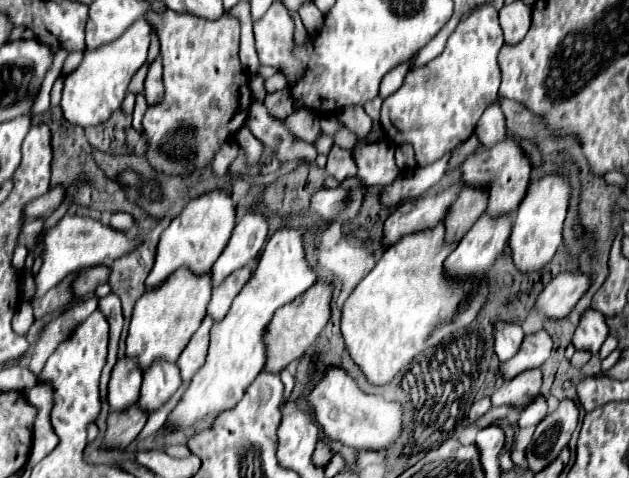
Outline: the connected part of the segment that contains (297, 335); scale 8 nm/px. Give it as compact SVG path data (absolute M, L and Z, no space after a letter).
M318 281L316 285L312 285L308 291L304 291L300 297L296 297L292 301L292 309L288 309L288 305L280 307L266 331L266 365L264 371L270 373L280 373L286 365L290 365L292 361L300 359L318 339L320 331L324 329L324 325L330 319L330 299L332 299L332 285L326 281Z

